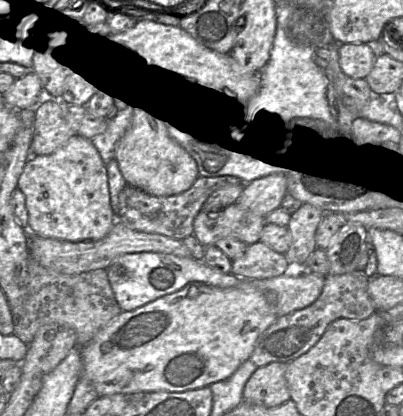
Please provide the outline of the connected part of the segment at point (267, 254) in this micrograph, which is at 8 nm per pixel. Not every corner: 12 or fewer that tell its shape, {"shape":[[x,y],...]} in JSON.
{"shape":[[261,241],[232,260],[231,274],[269,279],[289,263]]}

